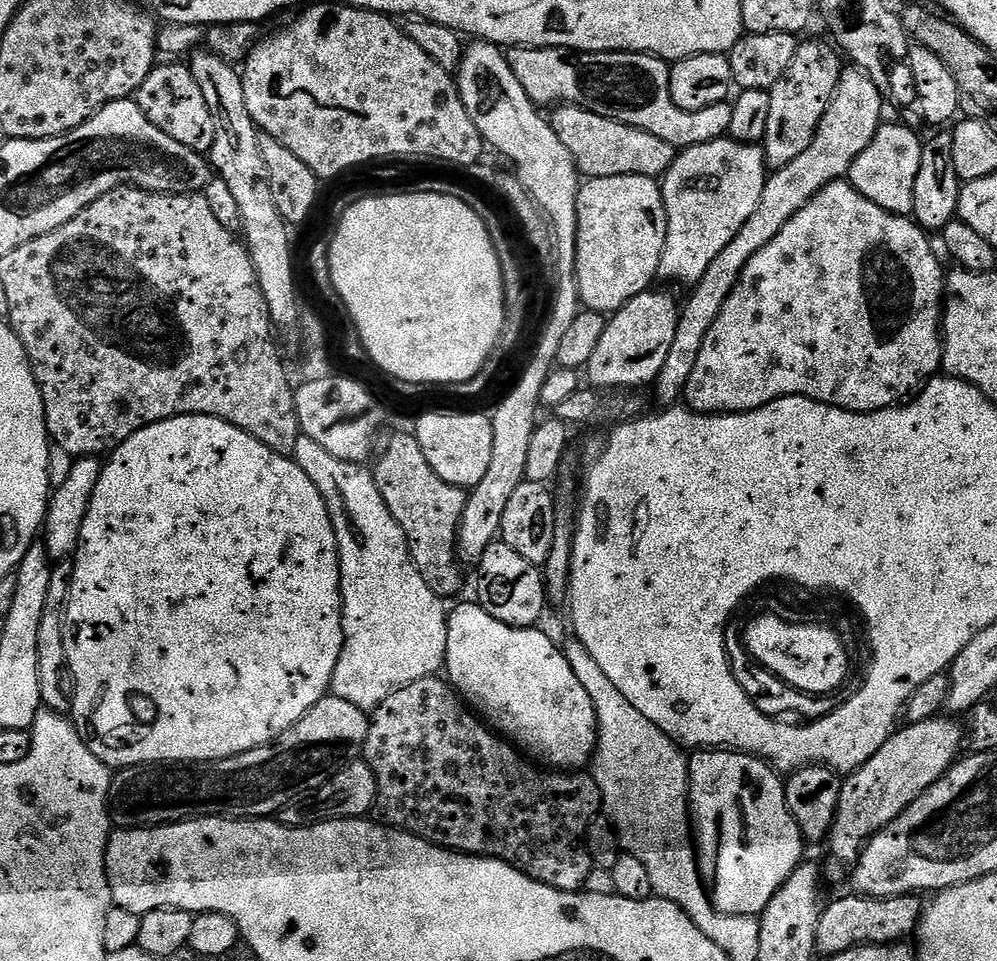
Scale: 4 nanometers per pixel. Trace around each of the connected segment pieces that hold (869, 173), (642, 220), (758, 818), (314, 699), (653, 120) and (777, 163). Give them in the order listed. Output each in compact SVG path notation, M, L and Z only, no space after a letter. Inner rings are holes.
M904 122L881 123L870 146L858 154L854 166L850 166L847 181L853 184L870 202L882 206L890 214L912 216L914 206L914 182L918 182L918 170L922 166L924 140Z
M593 176L580 185L578 234L576 235L576 281L580 303L589 312L617 312L630 298L649 291L664 253L668 211L660 193L661 185L651 176Z
M696 750L688 762L688 802L700 861L700 877L710 882L714 906L722 914L759 917L778 890L805 859L804 835L790 814L784 793L785 781L771 764L756 756L731 750Z
M175 416L169 420L146 426L142 430L138 430L138 434L131 436L125 444L118 446L116 451L103 461L103 465L104 469L98 478L98 486L94 486L94 494L90 498L90 510L86 510L86 522L82 522L80 546L76 549L72 564L72 585L68 591L68 606L64 613L66 658L74 685L70 716L76 729L80 731L81 738L86 742L86 746L90 746L93 754L113 770L134 768L138 764L228 760L246 750L254 750L261 748L263 744L271 744L283 732L290 730L290 726L297 724L323 696L329 695L334 678L334 666L338 666L338 658L342 654L342 646L344 645L344 627L342 626L344 600L340 597L338 542L326 502L322 498L322 494L318 494L318 486L314 486L314 482L310 482L308 473L300 469L299 463L295 459L270 450L262 442L258 442L258 438L238 430L238 426L213 416ZM128 688L144 688L144 692L148 692L148 696L156 696L156 704L160 704L160 712L164 712L164 716L160 716L160 724L156 724L156 728L144 727L144 732L140 732L140 728L136 728L136 720L132 720L132 712L128 712L128 708L124 708L124 704L120 704L120 708L116 708L116 704L112 704L112 692L128 692Z
M519 46L507 49L506 55L510 69L537 106L573 104L590 110L594 114L602 114L602 118L610 118L626 126L646 130L646 134L654 134L654 138L662 138L662 142L670 142L670 146L674 146L677 150L702 146L706 142L714 142L728 136L732 113L731 103L706 106L706 110L697 112L682 110L682 106L674 106L670 98L669 65L659 56L650 56L646 52L574 52L570 48L521 48Z
M808 40L797 43L794 62L786 66L786 74L770 90L770 119L766 122L766 134L762 141L764 158L769 169L790 166L798 154L814 142L818 122L834 98L834 90L840 81L842 56L831 43L823 44L820 40Z

